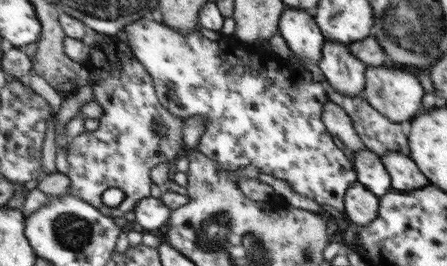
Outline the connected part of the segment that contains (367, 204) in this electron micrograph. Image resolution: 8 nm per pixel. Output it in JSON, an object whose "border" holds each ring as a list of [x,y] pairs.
{"border":[[[356,180],[346,190],[344,210],[352,222],[359,226],[367,226],[378,217],[380,197]]]}

